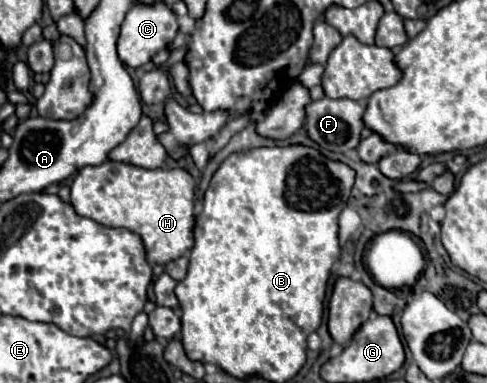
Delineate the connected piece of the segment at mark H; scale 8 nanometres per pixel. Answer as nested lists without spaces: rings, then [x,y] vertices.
[[[105,160],[99,166],[85,166],[71,184],[71,204],[79,216],[103,226],[127,228],[143,238],[147,260],[167,264],[193,248],[195,180],[185,168],[139,168],[125,162]]]

